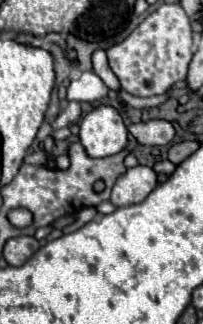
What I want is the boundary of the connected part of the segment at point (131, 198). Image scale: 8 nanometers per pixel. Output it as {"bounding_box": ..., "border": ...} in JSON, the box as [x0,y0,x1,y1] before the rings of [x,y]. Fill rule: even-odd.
{"bounding_box":[110,166,158,208],"border":[[[134,166],[134,168],[126,168],[126,172],[122,176],[118,176],[114,188],[112,188],[112,196],[110,202],[120,208],[120,206],[130,206],[136,202],[142,202],[158,184],[156,180],[156,172],[148,166]]]}

